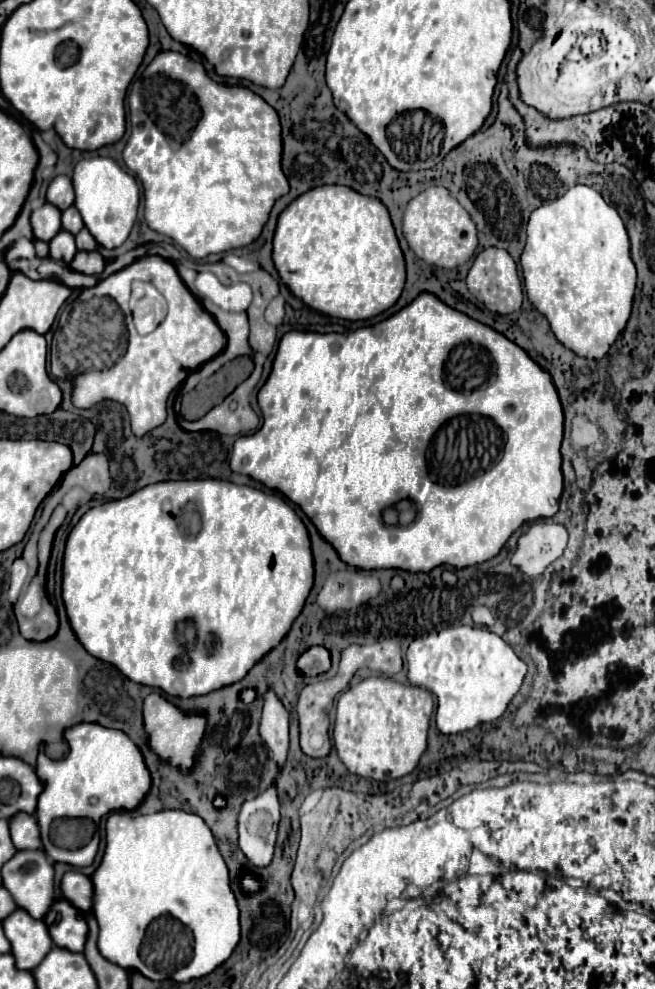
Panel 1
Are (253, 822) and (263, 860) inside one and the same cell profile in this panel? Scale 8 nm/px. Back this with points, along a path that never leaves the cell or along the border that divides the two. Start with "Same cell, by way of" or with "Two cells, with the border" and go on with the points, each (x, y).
Same cell, by way of (256, 841)

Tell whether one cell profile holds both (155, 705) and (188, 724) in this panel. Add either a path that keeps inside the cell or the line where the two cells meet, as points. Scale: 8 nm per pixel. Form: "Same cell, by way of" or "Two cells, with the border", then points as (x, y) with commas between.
Same cell, by way of (172, 717)

